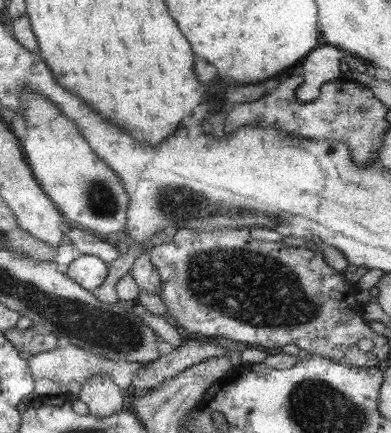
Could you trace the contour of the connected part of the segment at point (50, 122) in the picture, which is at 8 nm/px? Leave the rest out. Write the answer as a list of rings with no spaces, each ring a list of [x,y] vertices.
[[[26,88],[24,96],[22,96],[22,103],[25,105],[23,119],[25,119],[27,128],[26,137],[22,138],[24,153],[28,163],[32,166],[36,179],[40,181],[40,185],[48,193],[49,198],[64,214],[64,218],[85,226],[89,232],[101,234],[101,236],[107,234],[107,240],[111,239],[115,232],[123,231],[127,222],[128,195],[123,184],[120,183],[120,177],[95,156],[89,142],[82,134],[79,134],[75,121],[64,116],[59,106],[56,106],[54,102]]]

